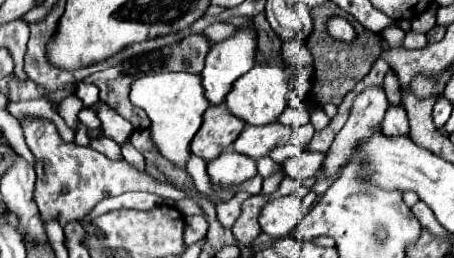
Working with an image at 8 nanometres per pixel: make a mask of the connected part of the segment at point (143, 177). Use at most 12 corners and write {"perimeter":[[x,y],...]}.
{"perimeter":[[23,122],[35,156],[33,200],[61,226],[123,192],[185,194],[127,160]]}

